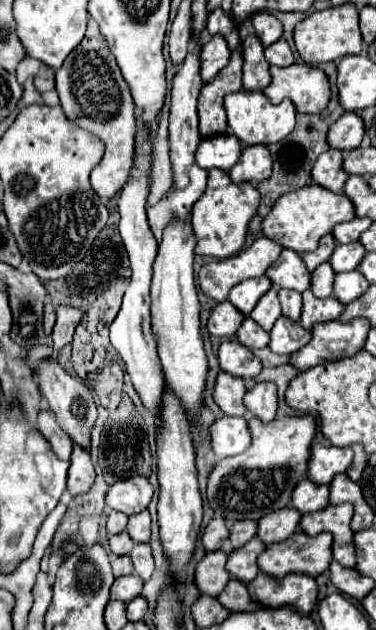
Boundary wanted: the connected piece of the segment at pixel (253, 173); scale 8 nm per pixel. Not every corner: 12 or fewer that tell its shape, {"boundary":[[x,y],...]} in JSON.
{"boundary":[[246,146],[234,182],[258,184],[272,174],[266,146]]}

